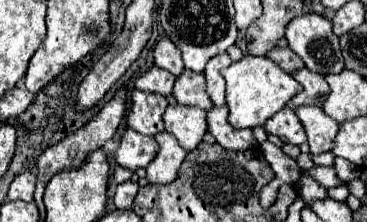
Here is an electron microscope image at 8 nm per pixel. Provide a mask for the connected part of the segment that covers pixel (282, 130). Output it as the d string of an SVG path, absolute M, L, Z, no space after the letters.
M289 106L279 110L273 118L269 118L263 128L265 128L267 134L275 134L283 142L289 142L289 144L297 144L299 146L299 144L303 144L307 140L299 118L295 116L295 112Z

